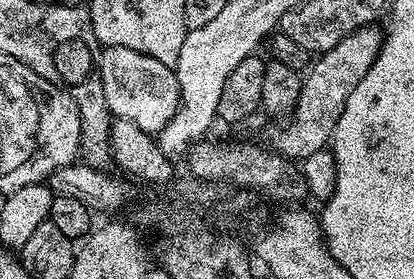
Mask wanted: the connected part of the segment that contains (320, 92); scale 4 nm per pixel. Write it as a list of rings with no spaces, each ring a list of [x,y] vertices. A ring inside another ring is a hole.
[[[368,24],[360,30],[355,30],[349,36],[345,36],[345,40],[341,40],[341,44],[329,48],[310,63],[303,78],[301,96],[297,96],[295,111],[289,115],[286,121],[282,124],[275,124],[271,130],[269,146],[272,150],[282,154],[287,159],[300,160],[299,158],[313,157],[318,150],[326,151],[328,149],[331,137],[337,128],[337,120],[341,120],[341,112],[345,112],[345,100],[349,100],[349,92],[353,92],[353,88],[357,88],[357,84],[361,84],[365,72],[369,72],[373,60],[377,60],[384,36],[384,31],[378,30],[377,27],[378,25]]]

